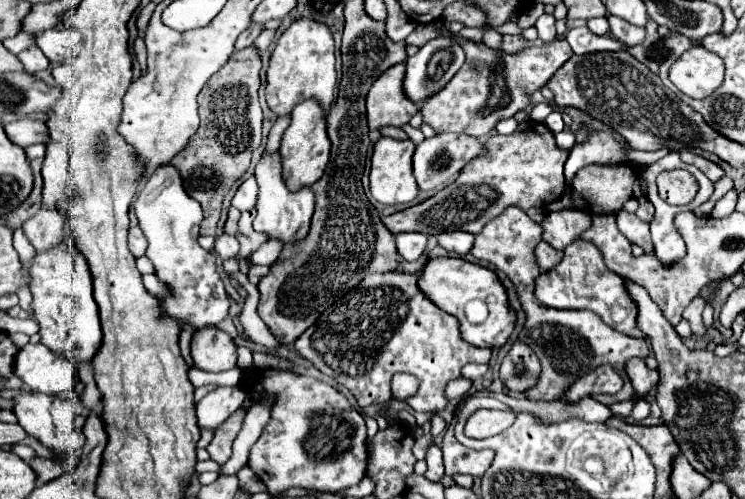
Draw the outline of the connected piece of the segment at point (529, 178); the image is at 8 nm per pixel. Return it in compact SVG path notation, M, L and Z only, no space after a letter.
M524 121L512 135L492 135L486 143L486 153L474 157L458 175L454 183L444 187L434 197L382 217L390 233L424 233L440 235L448 231L468 231L478 235L484 225L496 219L506 207L518 205L520 209L546 207L564 195L564 163L566 149L560 149L552 131L544 123Z

